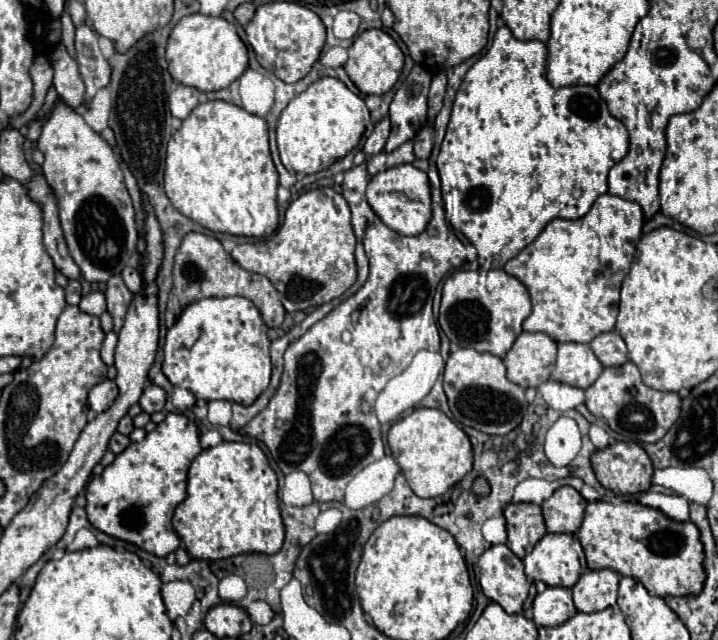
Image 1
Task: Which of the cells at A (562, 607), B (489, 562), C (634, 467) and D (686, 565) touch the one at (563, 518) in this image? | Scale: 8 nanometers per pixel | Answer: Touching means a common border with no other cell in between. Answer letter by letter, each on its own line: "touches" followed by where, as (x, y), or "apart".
A: apart
B: apart
C: apart
D: touches (583, 518)

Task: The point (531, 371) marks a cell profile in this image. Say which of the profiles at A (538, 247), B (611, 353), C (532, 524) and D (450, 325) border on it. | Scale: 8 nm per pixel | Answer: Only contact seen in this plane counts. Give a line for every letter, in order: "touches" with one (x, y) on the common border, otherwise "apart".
A: touches (542, 332)
B: apart
C: apart
D: touches (512, 344)

